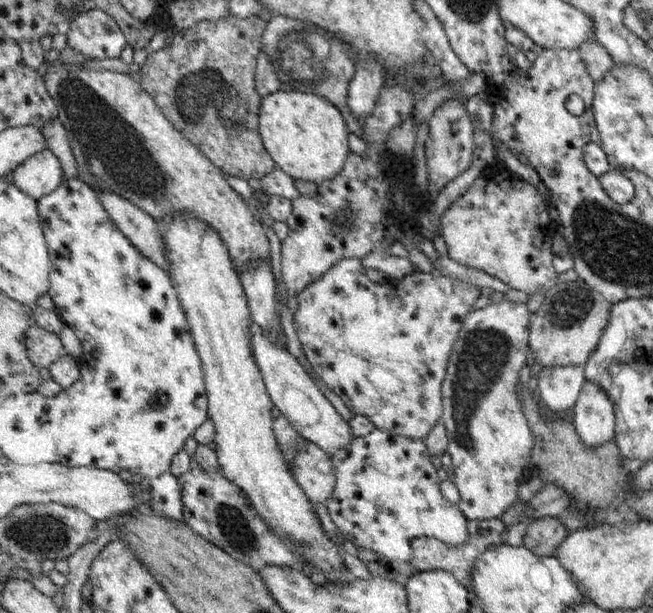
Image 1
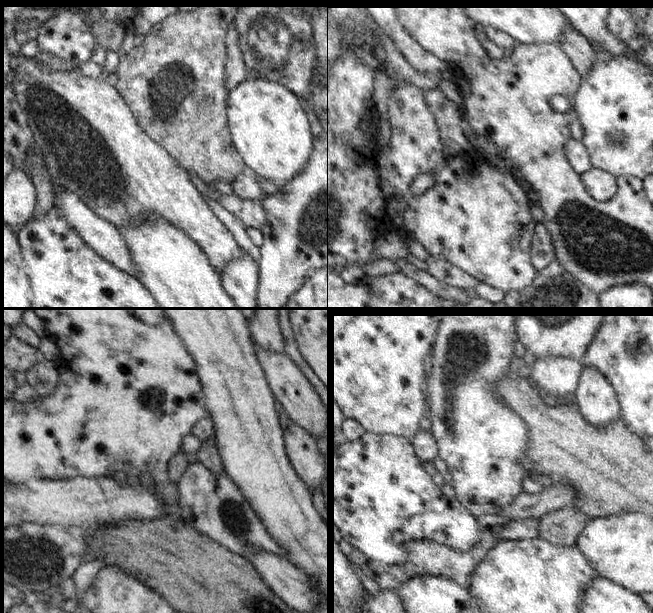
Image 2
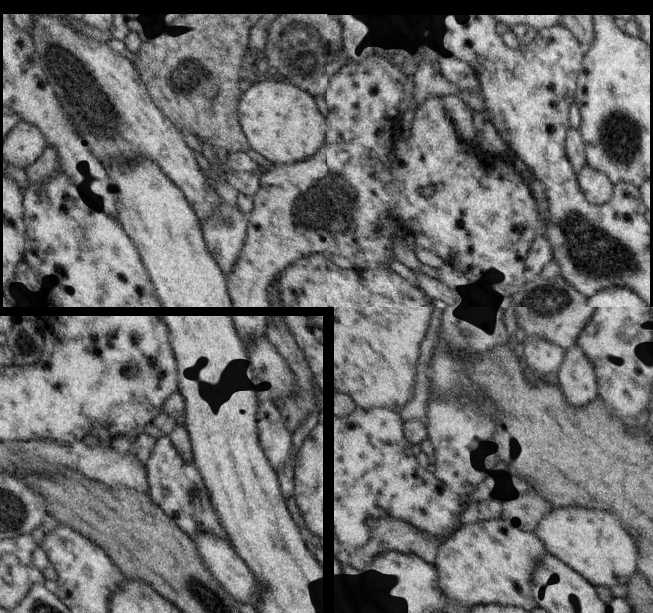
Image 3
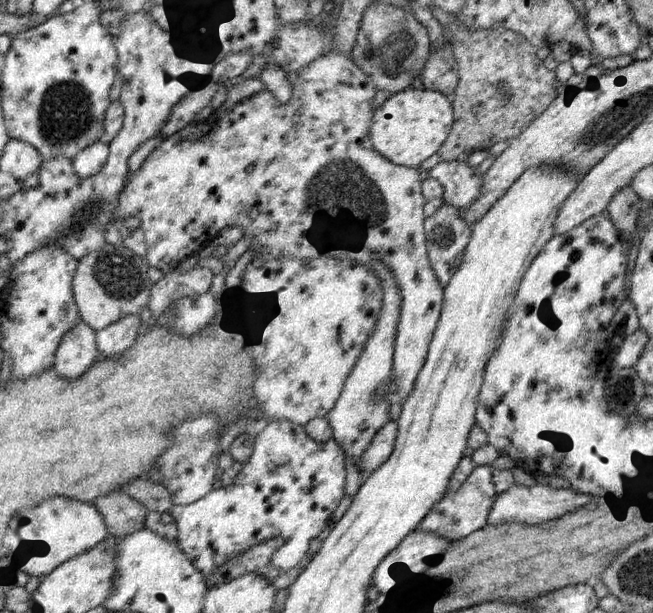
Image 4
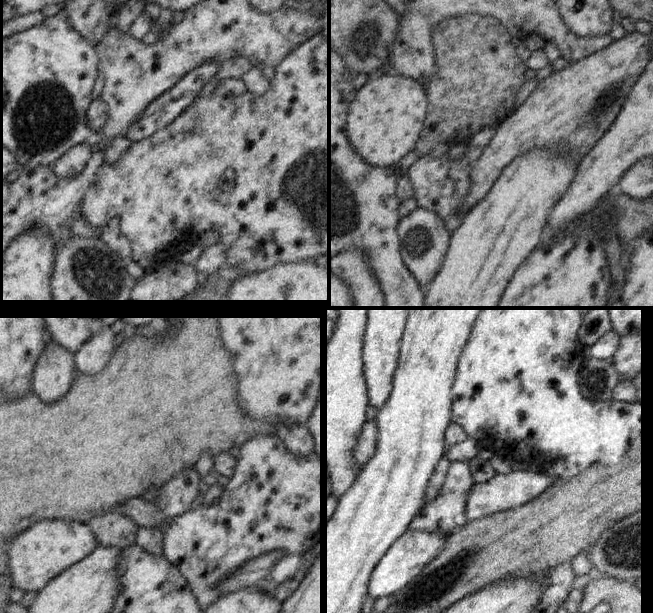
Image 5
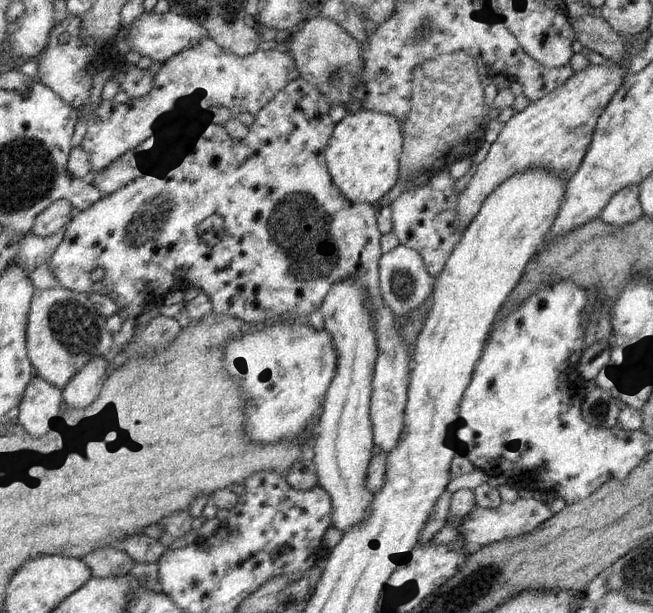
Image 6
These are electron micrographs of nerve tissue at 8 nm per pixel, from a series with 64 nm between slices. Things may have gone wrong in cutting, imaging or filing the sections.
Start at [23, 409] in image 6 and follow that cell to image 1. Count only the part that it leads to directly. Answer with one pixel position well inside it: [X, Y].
[592, 417]

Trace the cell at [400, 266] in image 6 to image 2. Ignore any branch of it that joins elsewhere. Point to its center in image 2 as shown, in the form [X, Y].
[240, 280]

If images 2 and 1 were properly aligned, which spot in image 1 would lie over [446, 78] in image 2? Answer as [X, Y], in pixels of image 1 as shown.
[479, 89]

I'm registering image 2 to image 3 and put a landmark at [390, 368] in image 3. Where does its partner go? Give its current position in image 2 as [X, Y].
[393, 390]

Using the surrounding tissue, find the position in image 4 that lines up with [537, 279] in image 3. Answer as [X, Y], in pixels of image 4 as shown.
[130, 252]

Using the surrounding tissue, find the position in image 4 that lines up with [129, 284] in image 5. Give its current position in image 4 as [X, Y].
[146, 284]

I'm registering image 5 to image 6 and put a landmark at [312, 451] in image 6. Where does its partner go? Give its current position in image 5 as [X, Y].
[311, 420]

